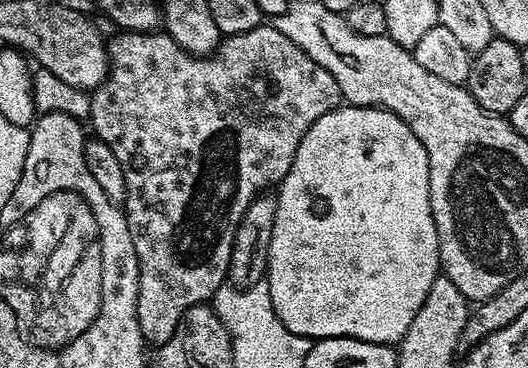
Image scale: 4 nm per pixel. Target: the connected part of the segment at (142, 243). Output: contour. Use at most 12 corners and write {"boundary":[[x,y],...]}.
{"boundary":[[276,25],[108,40],[146,344],[226,282],[243,213],[342,106]]}

